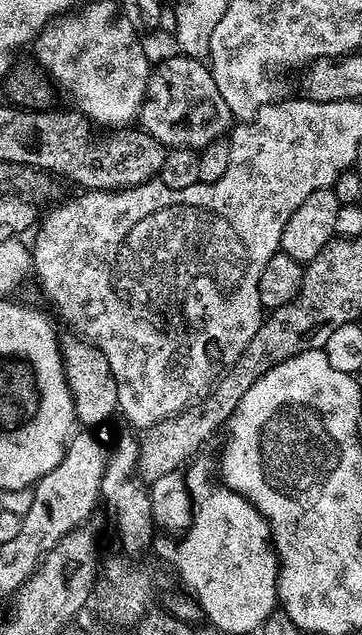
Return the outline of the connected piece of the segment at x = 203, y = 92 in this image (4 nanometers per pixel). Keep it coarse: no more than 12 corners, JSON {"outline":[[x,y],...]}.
{"outline":[[202,59],[154,67],[139,122],[200,150],[233,115]]}

